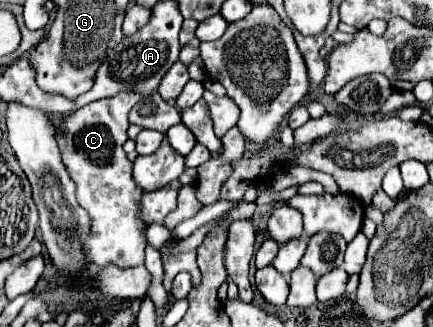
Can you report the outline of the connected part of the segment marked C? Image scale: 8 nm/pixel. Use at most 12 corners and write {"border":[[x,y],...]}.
{"border":[[142,95],[98,99],[56,133],[86,257],[144,265],[142,189],[126,159]]}

